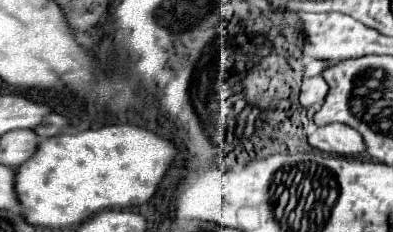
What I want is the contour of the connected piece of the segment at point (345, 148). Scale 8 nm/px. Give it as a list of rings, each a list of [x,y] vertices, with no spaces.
[[[331,123],[331,125],[315,129],[307,137],[307,141],[315,149],[337,153],[337,155],[357,155],[365,151],[361,135],[355,129],[341,123]]]

